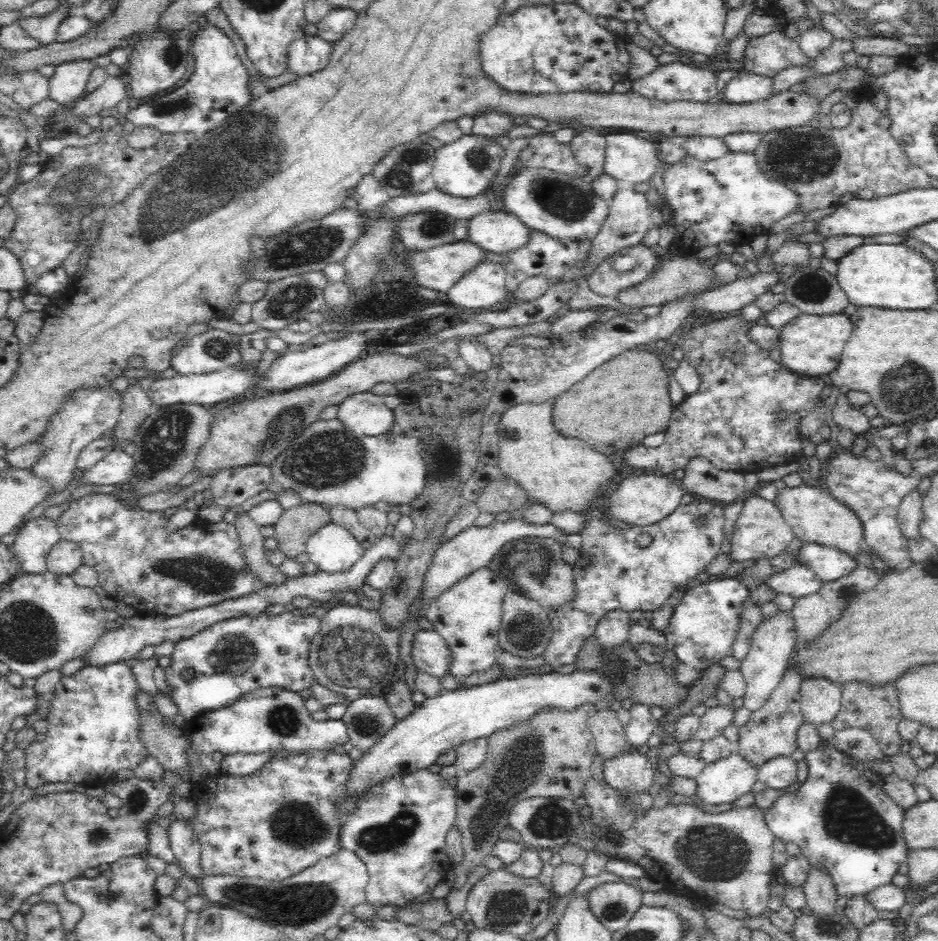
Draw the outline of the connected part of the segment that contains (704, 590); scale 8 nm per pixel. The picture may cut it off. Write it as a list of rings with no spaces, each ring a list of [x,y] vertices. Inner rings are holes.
[[[736,577],[715,579],[689,588],[674,607],[670,622],[663,630],[666,649],[676,655],[673,678],[676,683],[691,687],[702,673],[724,656],[732,655],[732,642],[736,638],[740,614],[750,590]]]

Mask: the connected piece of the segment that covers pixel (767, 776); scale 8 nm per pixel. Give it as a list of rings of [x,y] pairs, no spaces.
[[[776,756],[757,768],[757,780],[769,788],[782,790],[797,781],[796,770],[797,762],[792,758]]]

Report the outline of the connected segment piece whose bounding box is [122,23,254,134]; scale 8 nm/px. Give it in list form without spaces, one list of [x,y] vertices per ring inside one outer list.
[[[210,23],[194,31],[192,37],[195,69],[188,81],[164,96],[152,96],[146,103],[130,109],[122,120],[128,120],[136,127],[153,126],[166,134],[210,132],[250,104],[254,98],[248,89],[250,74],[238,57],[232,40]]]

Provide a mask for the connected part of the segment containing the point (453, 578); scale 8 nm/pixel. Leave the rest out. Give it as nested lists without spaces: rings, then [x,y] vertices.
[[[511,518],[504,522],[494,520],[490,525],[483,527],[468,526],[466,530],[462,530],[454,538],[444,541],[435,550],[432,560],[425,570],[421,586],[422,592],[417,594],[414,602],[409,606],[409,618],[424,615],[434,598],[438,598],[444,590],[448,590],[450,586],[454,586],[456,582],[460,582],[462,578],[466,578],[468,574],[472,574],[472,572],[476,572],[480,568],[488,568],[493,556],[496,556],[496,553],[507,542],[515,541],[516,538],[546,537],[554,538],[558,542],[565,544],[567,542],[566,536],[564,535],[564,531],[560,531],[560,529],[554,527],[550,522],[548,524],[532,524],[523,519]]]

